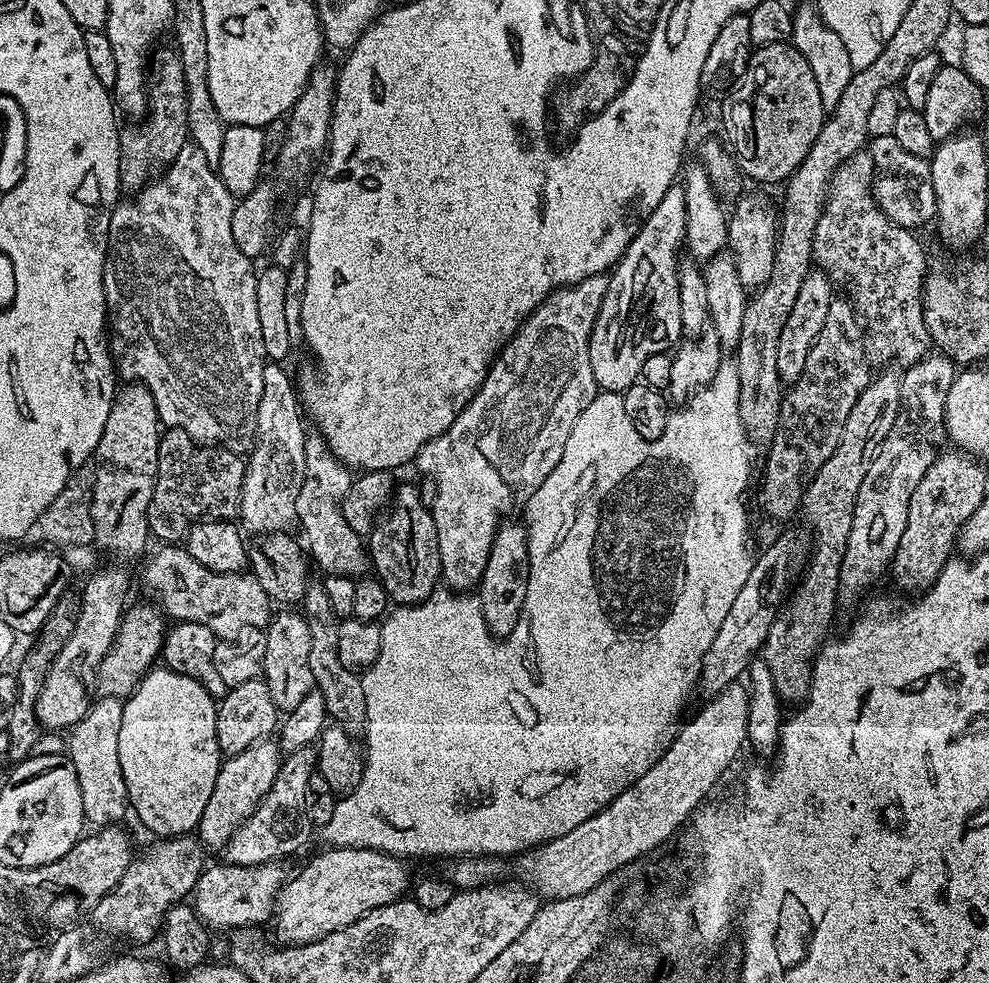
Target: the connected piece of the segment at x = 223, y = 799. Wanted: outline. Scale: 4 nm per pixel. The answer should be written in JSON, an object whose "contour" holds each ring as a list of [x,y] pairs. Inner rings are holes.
{"contour":[[[269,738],[254,742],[254,746],[246,746],[242,754],[234,754],[221,763],[218,778],[214,778],[214,790],[210,790],[206,810],[202,810],[198,825],[198,839],[205,849],[223,849],[229,838],[254,814],[254,810],[258,810],[270,786],[274,786],[274,778],[278,778],[281,759],[279,743]]]}

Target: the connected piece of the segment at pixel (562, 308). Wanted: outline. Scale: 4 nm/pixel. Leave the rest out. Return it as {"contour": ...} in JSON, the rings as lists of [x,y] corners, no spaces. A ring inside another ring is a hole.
{"contour":[[[601,274],[586,278],[577,284],[569,284],[567,288],[557,288],[555,292],[551,292],[536,307],[536,311],[525,320],[520,329],[512,335],[507,346],[500,349],[496,360],[492,363],[492,368],[482,382],[482,386],[476,391],[474,398],[470,398],[470,402],[458,414],[458,418],[454,418],[454,422],[445,432],[438,434],[438,438],[434,438],[420,447],[420,452],[416,455],[414,461],[415,467],[420,467],[419,471],[423,475],[432,476],[434,482],[438,482],[438,498],[432,507],[432,517],[434,518],[434,526],[438,530],[440,574],[443,583],[448,583],[445,585],[449,589],[472,590],[479,585],[482,574],[486,570],[486,562],[490,558],[490,550],[496,537],[496,529],[502,523],[500,515],[507,508],[514,507],[516,503],[520,503],[520,506],[527,505],[528,499],[535,494],[538,486],[542,486],[542,482],[546,482],[550,470],[554,470],[554,466],[558,466],[558,462],[562,458],[562,450],[566,450],[566,438],[570,438],[570,430],[574,430],[574,422],[578,422],[578,414],[582,414],[582,410],[586,410],[586,406],[590,406],[590,402],[594,402],[598,389],[594,378],[594,370],[590,370],[590,334],[594,322],[598,318],[598,310],[602,306],[602,298],[607,289],[608,276]]]}

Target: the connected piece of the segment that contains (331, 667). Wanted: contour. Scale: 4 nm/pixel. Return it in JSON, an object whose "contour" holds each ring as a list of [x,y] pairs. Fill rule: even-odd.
{"contour":[[[309,583],[304,591],[302,615],[306,626],[310,626],[310,674],[314,674],[315,691],[322,694],[329,717],[339,727],[353,734],[363,733],[366,694],[362,690],[361,677],[353,669],[342,666],[342,658],[338,658],[338,626],[341,617],[334,614],[330,606],[330,594],[324,589],[323,583]]]}

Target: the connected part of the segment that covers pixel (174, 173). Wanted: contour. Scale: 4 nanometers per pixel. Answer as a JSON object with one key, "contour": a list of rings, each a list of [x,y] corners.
{"contour":[[[191,142],[184,145],[178,158],[174,158],[174,162],[169,164],[162,174],[157,175],[142,191],[135,193],[134,198],[126,200],[117,203],[112,211],[108,231],[108,257],[104,263],[107,327],[110,329],[110,351],[115,371],[125,381],[139,382],[146,386],[146,390],[150,390],[154,406],[160,415],[161,425],[186,430],[190,438],[205,446],[247,454],[252,451],[252,445],[256,443],[258,401],[262,398],[262,370],[265,364],[269,363],[269,358],[266,346],[262,343],[262,329],[258,323],[257,269],[252,268],[253,257],[238,250],[238,242],[234,242],[234,230],[231,229],[236,200],[220,181],[220,175],[214,165],[206,162],[206,154],[202,154],[202,150],[198,150],[198,146]]]}

